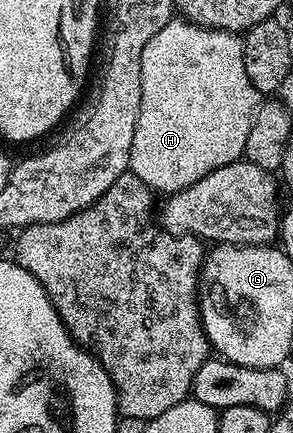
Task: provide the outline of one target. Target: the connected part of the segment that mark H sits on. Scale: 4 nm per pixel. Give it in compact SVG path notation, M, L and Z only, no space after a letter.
M172 19L142 50L142 106L138 126L134 126L134 146L130 146L130 171L157 193L171 194L190 187L206 174L243 157L250 122L254 122L260 103L261 93L246 78L244 42L237 33Z

